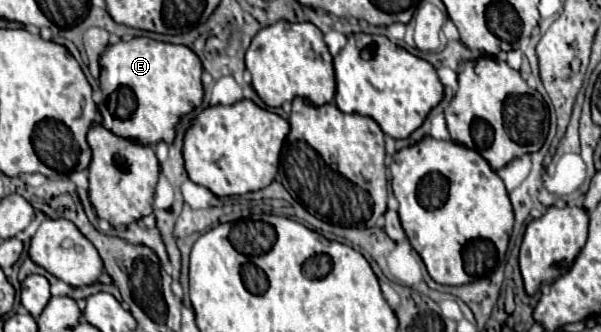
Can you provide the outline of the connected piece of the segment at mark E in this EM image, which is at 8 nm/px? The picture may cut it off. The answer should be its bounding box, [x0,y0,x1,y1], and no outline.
[100,37,202,145]

